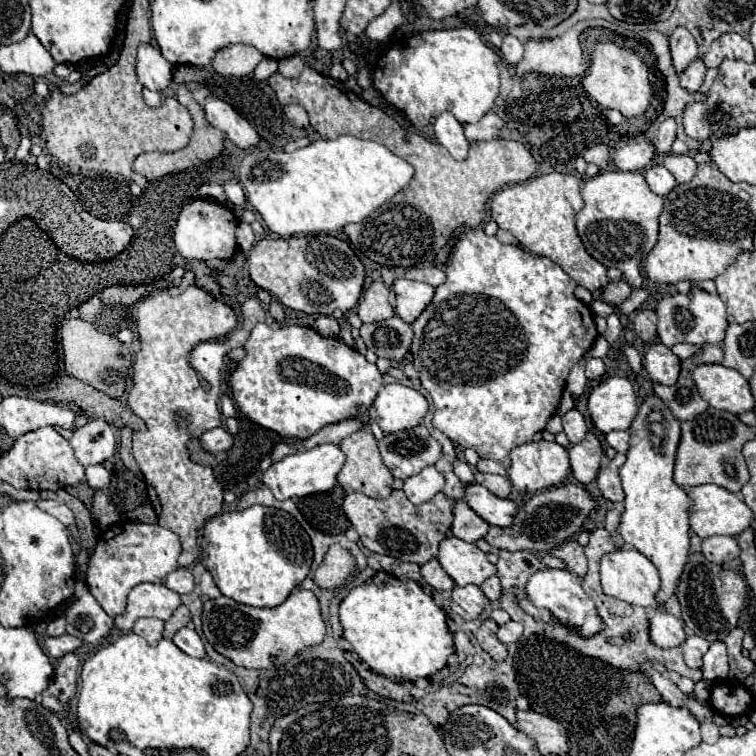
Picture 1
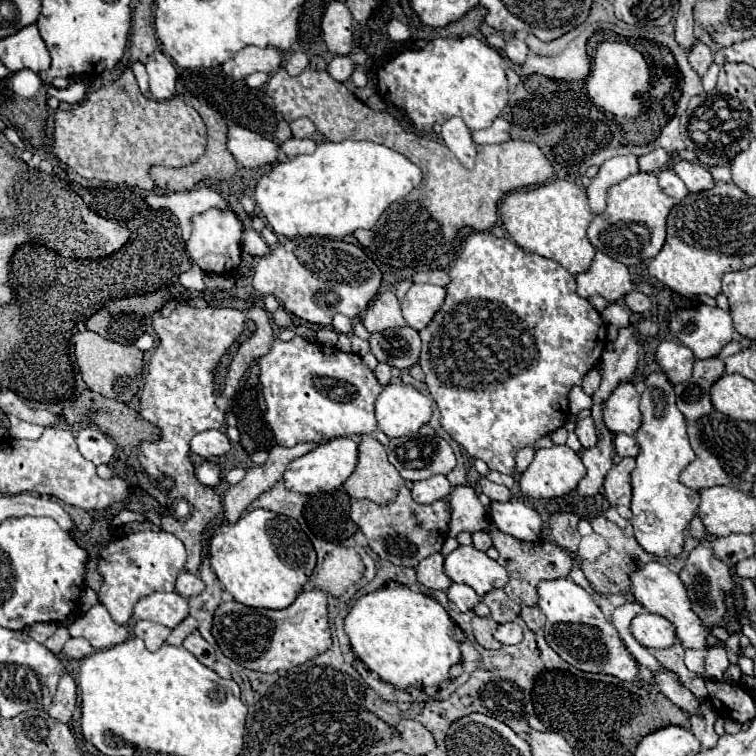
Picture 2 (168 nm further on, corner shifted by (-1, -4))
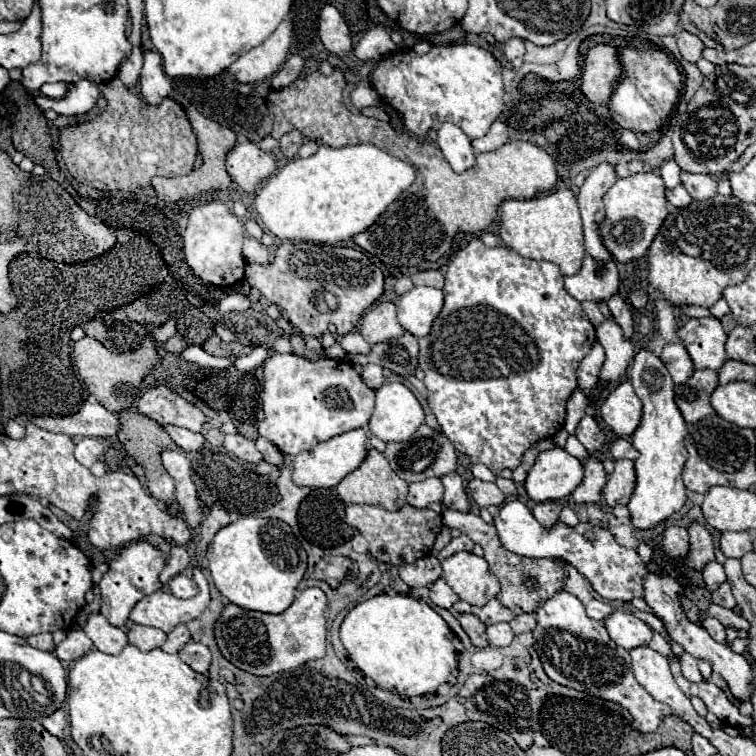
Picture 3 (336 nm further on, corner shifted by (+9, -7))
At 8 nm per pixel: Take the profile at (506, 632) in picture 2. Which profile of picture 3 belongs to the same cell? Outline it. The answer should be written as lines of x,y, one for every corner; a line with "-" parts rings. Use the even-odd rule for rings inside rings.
508,622
488,626
488,642
490,642
490,646
508,646
512,642
512,638
514,638
514,632
512,632

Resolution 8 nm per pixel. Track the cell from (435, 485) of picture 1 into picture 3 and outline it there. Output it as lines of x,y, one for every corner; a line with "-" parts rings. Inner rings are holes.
440,478
414,482
410,484
410,490
408,490
408,504
416,508
426,508
432,502
442,502
442,494
444,494
444,486

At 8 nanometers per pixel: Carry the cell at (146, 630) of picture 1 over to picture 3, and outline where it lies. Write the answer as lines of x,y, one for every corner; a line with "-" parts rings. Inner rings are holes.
132,624
128,630
128,638
130,644
140,648
142,652
148,652
152,648
158,648
164,644
166,634
158,628
150,628
150,626
140,626
140,624

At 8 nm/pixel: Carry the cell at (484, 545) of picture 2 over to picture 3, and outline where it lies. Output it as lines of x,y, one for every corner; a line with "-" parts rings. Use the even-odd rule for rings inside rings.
458,536
458,538
452,538
448,544
446,544
446,548
442,548
440,552
438,552
438,560
440,562
444,562
446,558
450,558
452,554
456,554
456,552
460,552
460,550
472,550
474,548
474,544
472,544
472,540
468,538
468,536

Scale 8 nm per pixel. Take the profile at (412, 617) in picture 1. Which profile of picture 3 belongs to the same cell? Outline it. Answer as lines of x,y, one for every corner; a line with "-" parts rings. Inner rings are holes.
380,594
356,604
340,626
340,640
350,660
364,676
372,678
380,688
402,698
434,694
450,672
458,666
452,630
424,600
406,594

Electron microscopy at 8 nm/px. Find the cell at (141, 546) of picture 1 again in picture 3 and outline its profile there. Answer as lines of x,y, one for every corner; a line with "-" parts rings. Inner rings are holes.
142,540
124,546
118,552
118,556
112,562
108,562
110,570
102,576
98,586
100,586
100,596
102,596
100,612
108,618
108,622
112,626
126,626
128,624
128,614
136,606
136,602
162,588
162,584
158,580
158,574
164,568
164,564
166,562
164,562
162,552
154,546
150,546
148,542
142,542

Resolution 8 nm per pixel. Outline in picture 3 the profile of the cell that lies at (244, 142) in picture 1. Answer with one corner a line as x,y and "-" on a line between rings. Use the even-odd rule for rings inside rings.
238,142
234,150
228,152
226,170
231,180
246,194
254,194
272,172
276,172
276,162
268,152
262,152
252,142

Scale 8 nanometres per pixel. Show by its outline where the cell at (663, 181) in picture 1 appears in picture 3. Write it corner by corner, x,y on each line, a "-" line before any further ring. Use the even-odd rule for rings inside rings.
682,184
676,186
674,190
668,190
668,192
666,192
666,198
668,198
668,202
670,202
672,206
678,206
678,208
688,206
688,204
692,202
692,196
686,192
686,188
684,188

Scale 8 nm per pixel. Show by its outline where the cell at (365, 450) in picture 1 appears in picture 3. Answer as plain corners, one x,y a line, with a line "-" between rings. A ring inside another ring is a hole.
370,448
370,452
368,452
366,460
362,462
362,466
358,470
354,470
352,474
348,474
338,484
338,494
346,504
372,504
372,506
380,506
388,512
394,512
394,510
400,510
406,504
408,482
400,480
400,476
396,476
396,472
392,472
392,468
390,468
384,454

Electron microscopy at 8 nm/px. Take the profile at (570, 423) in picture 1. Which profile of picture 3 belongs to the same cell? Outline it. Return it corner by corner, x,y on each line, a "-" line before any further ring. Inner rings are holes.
584,416
576,428
576,438
584,444
586,450
596,452
606,444
606,434
600,428
598,420
594,416

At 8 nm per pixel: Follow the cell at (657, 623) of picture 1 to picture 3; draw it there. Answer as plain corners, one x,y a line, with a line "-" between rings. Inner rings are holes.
616,610
604,618
604,626
606,626
610,638
626,650
644,646
652,638
652,628
646,622
632,616
632,612

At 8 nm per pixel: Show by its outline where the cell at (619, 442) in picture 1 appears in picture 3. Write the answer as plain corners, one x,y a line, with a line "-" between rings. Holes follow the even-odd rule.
618,438
618,440
614,440
610,450
612,450
612,456
614,456
614,458
630,458
630,460
636,460
636,458
640,456
628,438

